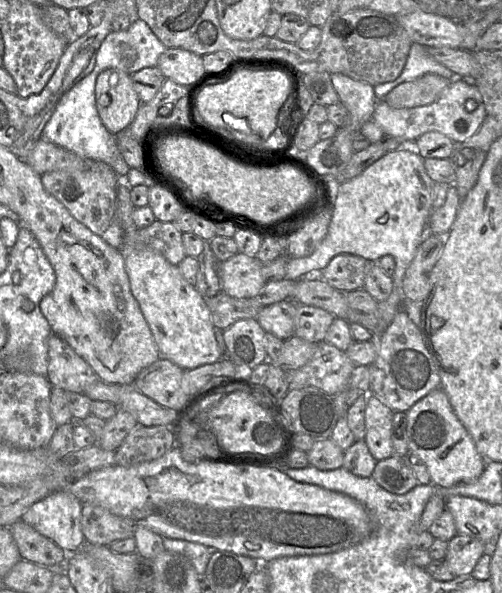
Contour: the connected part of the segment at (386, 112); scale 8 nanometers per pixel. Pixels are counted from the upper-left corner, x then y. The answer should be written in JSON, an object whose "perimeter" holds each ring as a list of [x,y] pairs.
{"perimeter":[[[456,78],[451,81],[436,101],[428,105],[396,109],[383,100],[379,100],[371,120],[382,128],[386,137],[416,141],[426,132],[437,131],[454,143],[462,143],[479,130],[486,116],[485,104],[478,87],[472,80]]]}

